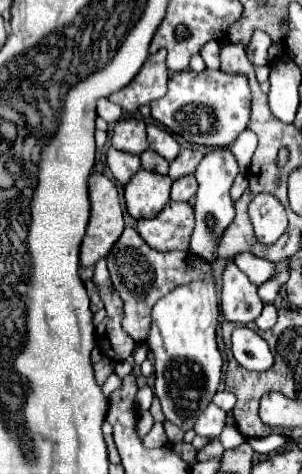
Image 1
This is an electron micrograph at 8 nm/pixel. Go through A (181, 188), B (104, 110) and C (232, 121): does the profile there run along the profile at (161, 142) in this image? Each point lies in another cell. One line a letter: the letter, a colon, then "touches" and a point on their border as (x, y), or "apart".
A: apart
B: apart
C: touches (166, 129)

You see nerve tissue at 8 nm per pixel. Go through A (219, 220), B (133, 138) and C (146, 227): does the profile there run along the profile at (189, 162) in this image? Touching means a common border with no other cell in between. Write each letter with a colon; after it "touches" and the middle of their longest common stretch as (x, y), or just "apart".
A: touches (199, 164)
B: apart
C: apart

